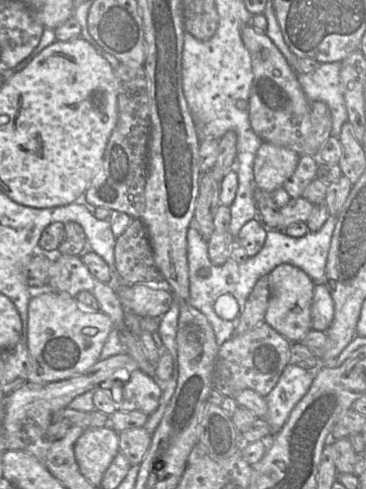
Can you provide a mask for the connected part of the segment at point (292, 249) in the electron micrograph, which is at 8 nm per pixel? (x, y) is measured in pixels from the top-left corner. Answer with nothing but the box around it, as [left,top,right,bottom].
[187,215,337,347]

